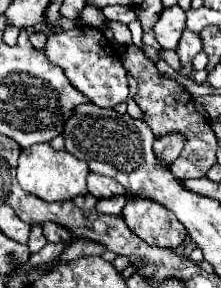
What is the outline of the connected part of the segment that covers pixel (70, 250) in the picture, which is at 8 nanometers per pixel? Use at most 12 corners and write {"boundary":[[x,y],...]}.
{"boundary":[[78,240],[66,246],[58,260],[102,256],[106,250],[98,242]]}

